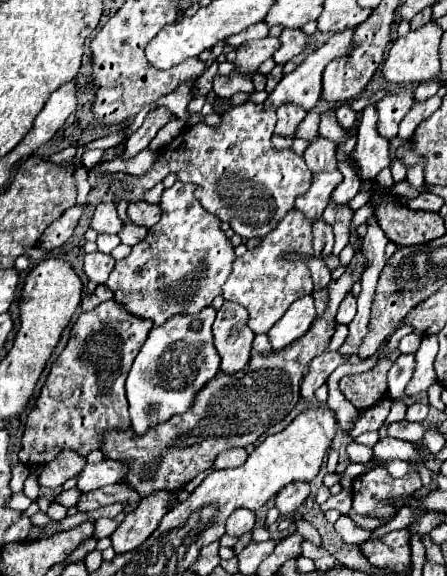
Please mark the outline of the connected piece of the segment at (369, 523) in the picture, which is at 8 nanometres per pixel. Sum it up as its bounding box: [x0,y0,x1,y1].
[347,509,396,530]

